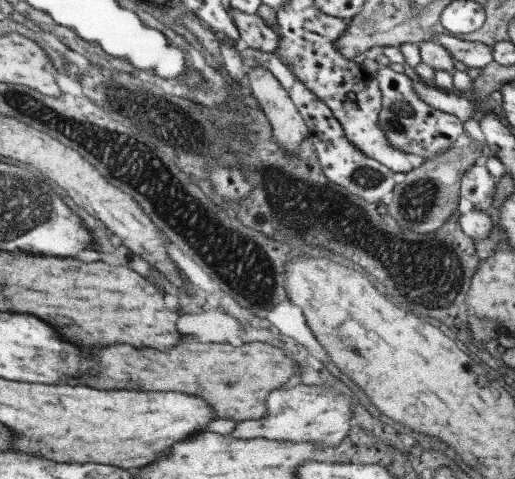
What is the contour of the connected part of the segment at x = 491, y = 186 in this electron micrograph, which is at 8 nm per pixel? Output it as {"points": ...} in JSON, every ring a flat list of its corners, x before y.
{"points":[[483,163,474,164,462,175,460,196,470,200,474,209,487,212,498,189,496,181,497,179,488,172]]}

